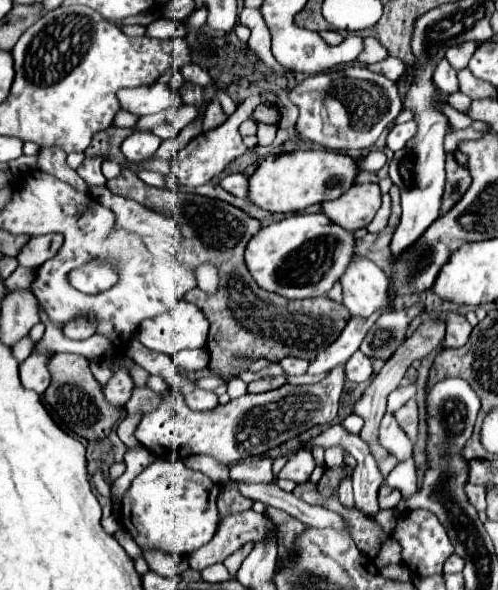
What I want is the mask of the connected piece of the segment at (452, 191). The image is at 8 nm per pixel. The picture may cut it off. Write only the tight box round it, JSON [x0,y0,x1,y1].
[440,154,472,216]

